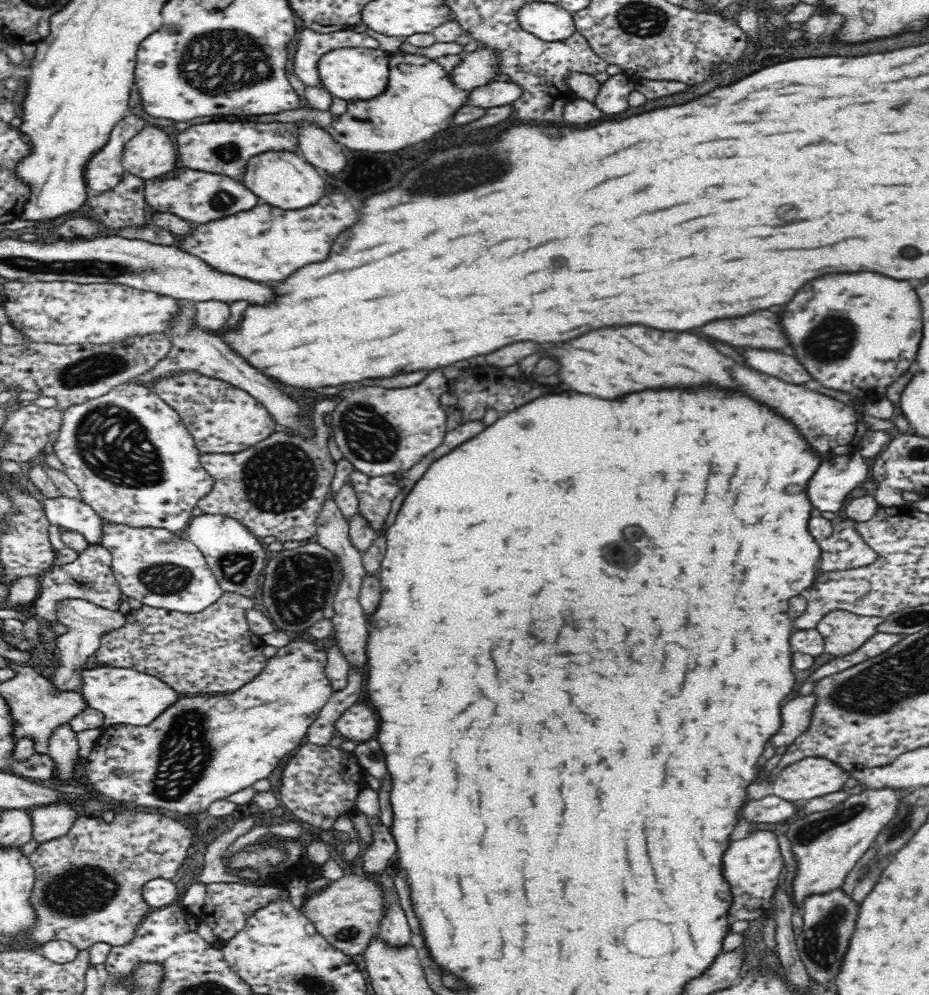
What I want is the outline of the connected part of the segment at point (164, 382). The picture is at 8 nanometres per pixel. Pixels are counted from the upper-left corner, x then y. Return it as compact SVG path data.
M199 372L160 378L152 384L152 390L168 406L176 409L198 450L204 454L234 455L235 452L242 452L258 444L278 430L278 424L266 407L256 402L256 398L252 398L248 392Z

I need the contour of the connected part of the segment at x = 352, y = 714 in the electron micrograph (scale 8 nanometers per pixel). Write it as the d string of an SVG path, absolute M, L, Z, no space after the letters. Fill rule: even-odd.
M352 706L335 721L336 734L346 741L368 741L378 730L378 716L366 706Z

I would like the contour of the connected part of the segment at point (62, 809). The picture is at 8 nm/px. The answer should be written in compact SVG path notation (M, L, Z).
M70 801L40 805L31 810L32 840L40 844L64 836L80 816L79 806Z

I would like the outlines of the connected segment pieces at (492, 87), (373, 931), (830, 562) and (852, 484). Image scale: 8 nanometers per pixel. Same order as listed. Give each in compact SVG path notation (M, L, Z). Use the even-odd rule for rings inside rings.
M492 81L478 86L470 92L466 105L482 107L484 110L510 104L524 94L524 89L512 81Z
M344 874L326 890L306 895L300 908L304 916L331 946L348 956L362 955L371 946L374 936L379 936L380 920L386 910L382 887L368 876Z
M848 518L834 522L833 533L826 540L820 540L820 546L822 572L868 566L874 564L878 558L878 553L866 544L862 535L856 531L856 521Z
M861 452L836 455L832 462L822 462L808 482L808 496L814 508L834 512L844 506L848 494L865 482L870 474Z

